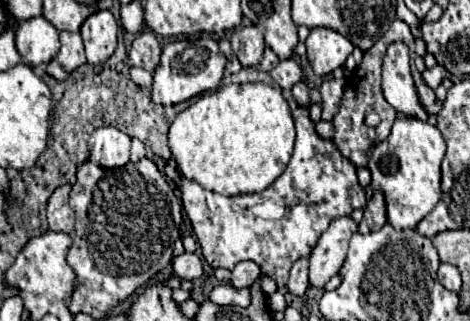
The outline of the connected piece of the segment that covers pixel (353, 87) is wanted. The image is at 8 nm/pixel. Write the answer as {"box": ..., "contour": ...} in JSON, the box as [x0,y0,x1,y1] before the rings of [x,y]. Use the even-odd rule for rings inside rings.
{"box":[332,21,440,167],"contour":[[[394,21],[394,23],[390,25],[390,29],[380,37],[378,45],[374,45],[372,49],[368,49],[368,51],[364,53],[362,63],[360,63],[360,65],[352,71],[352,75],[346,79],[346,87],[344,87],[344,97],[342,97],[342,103],[340,103],[340,111],[338,111],[338,113],[334,115],[334,119],[332,119],[332,125],[334,125],[334,129],[336,129],[334,139],[332,139],[334,145],[336,145],[336,147],[340,149],[340,153],[342,153],[346,159],[350,159],[352,165],[356,165],[356,167],[366,167],[366,165],[368,165],[368,157],[370,157],[372,147],[374,147],[378,141],[382,141],[382,139],[388,137],[390,127],[392,127],[394,117],[396,117],[396,109],[386,103],[382,89],[380,89],[380,69],[382,69],[382,58],[384,57],[384,53],[386,53],[386,47],[397,41],[404,41],[409,47],[413,79],[420,100],[426,111],[432,113],[432,115],[436,115],[436,113],[440,111],[440,109],[438,109],[438,99],[436,99],[434,91],[432,91],[428,85],[424,85],[424,83],[420,81],[420,72],[414,65],[414,60],[417,57],[417,55],[415,55],[415,41],[412,39],[412,33],[410,33],[408,25],[402,23],[402,21]],[[370,111],[376,111],[378,117],[380,117],[380,123],[378,123],[376,127],[368,127],[368,125],[364,123],[364,119],[366,119],[366,115],[368,115]]]}

